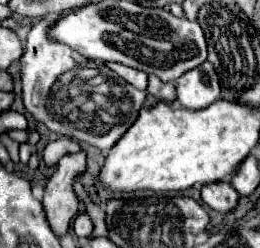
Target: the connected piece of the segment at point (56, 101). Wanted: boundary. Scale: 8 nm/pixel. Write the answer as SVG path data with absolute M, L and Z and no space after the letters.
M57 16L43 18L27 34L25 52L19 58L23 106L51 132L69 136L99 150L109 150L135 122L147 92L139 92L137 88L121 80L103 62L87 60L69 46L51 42L47 38L47 26L55 18Z

